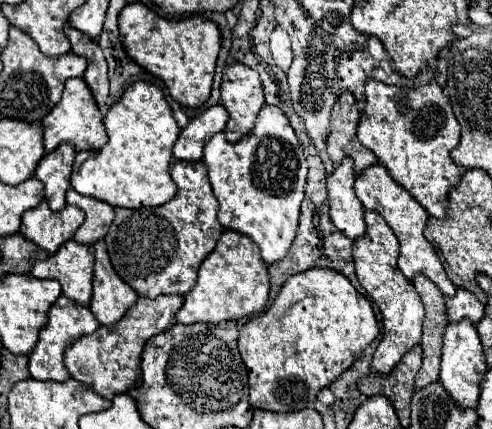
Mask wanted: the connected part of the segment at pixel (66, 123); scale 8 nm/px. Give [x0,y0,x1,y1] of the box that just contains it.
[42,78,108,152]

